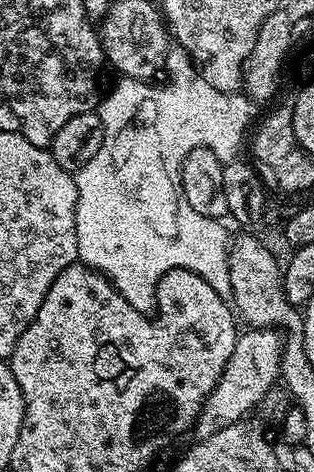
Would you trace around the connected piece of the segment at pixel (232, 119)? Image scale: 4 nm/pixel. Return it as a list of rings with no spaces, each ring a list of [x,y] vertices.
[[[174,48],[169,51],[165,60],[165,69],[170,70],[170,83],[167,86],[153,86],[155,83],[150,80],[140,78],[119,77],[118,83],[114,86],[114,91],[110,95],[101,99],[100,105],[97,107],[97,113],[102,118],[103,140],[99,150],[87,163],[83,164],[76,173],[76,181],[78,183],[78,203],[76,204],[76,240],[78,241],[77,261],[84,266],[91,266],[93,270],[97,270],[106,275],[110,282],[118,289],[120,296],[124,296],[124,300],[128,300],[128,304],[132,304],[132,308],[143,312],[150,312],[155,309],[156,295],[158,293],[158,281],[162,279],[169,270],[191,270],[200,275],[204,280],[208,280],[208,284],[212,284],[212,288],[216,288],[216,292],[226,296],[230,293],[230,252],[232,249],[232,241],[226,235],[226,230],[222,227],[223,223],[216,218],[205,218],[191,207],[186,205],[186,218],[172,218],[172,212],[176,216],[178,212],[178,196],[185,198],[181,188],[181,168],[182,162],[198,147],[206,147],[218,157],[218,160],[225,164],[235,161],[239,157],[238,145],[242,142],[242,133],[246,130],[246,114],[242,111],[243,99],[238,94],[222,94],[216,88],[212,88],[212,84],[208,84],[208,80],[204,80],[199,76],[197,70],[194,69],[194,63],[186,57],[181,49]]]

